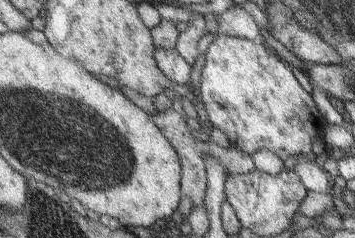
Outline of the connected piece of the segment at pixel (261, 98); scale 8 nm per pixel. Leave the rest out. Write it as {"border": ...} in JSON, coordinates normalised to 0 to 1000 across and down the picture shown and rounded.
{"border":[[[625,139],[603,147],[577,206],[561,353],[558,391],[580,445],[589,517],[637,567],[651,613],[673,634],[707,660],[718,639],[755,626],[792,672],[876,634],[873,601],[901,542],[896,466],[879,433],[885,416],[873,416],[873,399],[839,357],[828,315],[727,172]]]}

